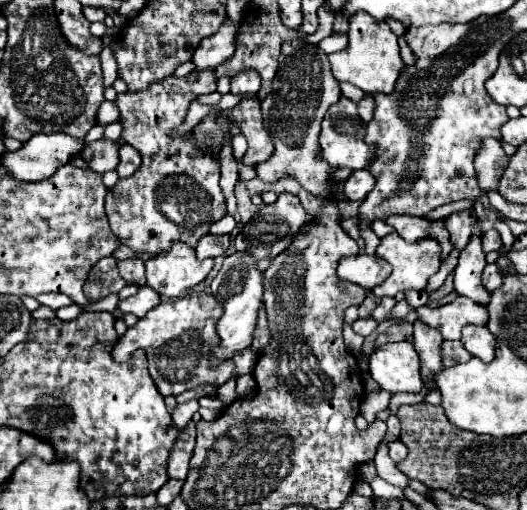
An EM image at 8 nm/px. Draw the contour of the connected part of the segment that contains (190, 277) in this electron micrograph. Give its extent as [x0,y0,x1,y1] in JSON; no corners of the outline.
[145,242,213,298]

